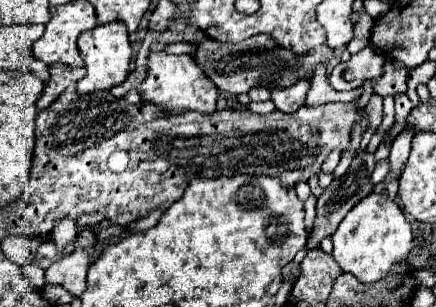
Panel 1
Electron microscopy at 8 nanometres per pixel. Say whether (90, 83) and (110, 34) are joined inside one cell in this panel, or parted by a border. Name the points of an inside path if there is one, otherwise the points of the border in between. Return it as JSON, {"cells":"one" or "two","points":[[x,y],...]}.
{"cells":"one","points":[[101,59]]}

